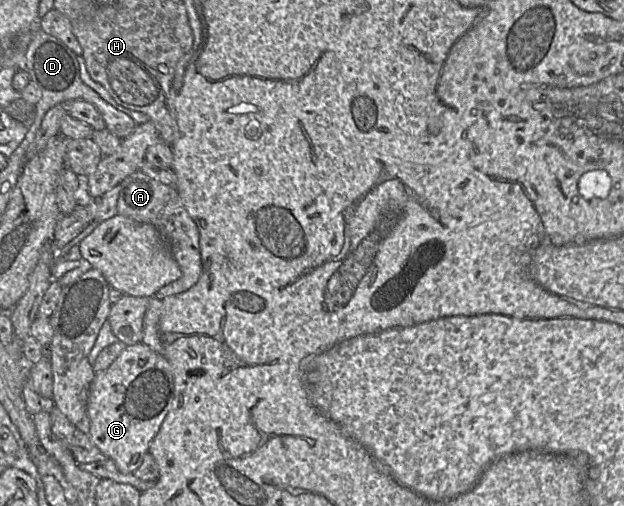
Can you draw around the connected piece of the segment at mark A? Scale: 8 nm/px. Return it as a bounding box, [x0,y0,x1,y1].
[116,169,202,300]

